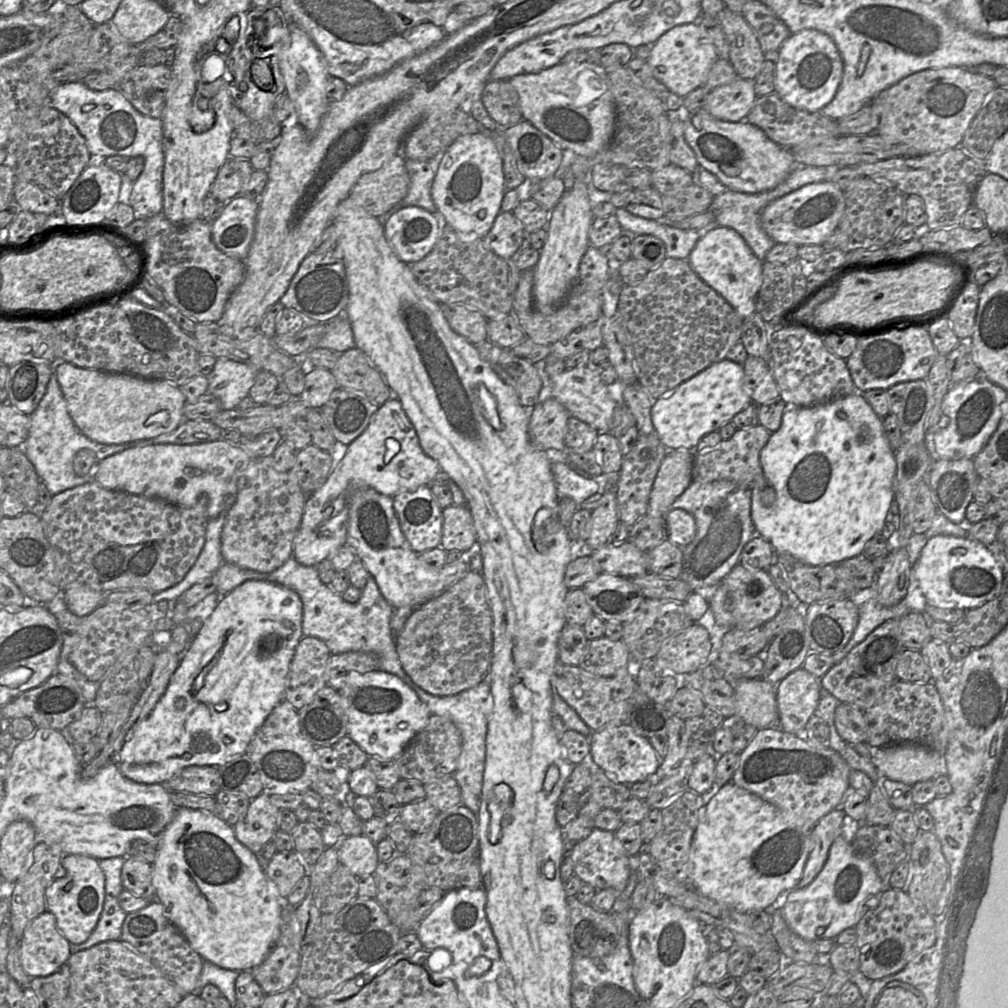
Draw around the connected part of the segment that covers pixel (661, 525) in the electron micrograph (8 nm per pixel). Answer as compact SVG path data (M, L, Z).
M644 515L630 527L627 541L641 551L648 552L666 539L665 517Z

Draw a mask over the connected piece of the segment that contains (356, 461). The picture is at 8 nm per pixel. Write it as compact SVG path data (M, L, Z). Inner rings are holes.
M396 398L380 405L367 428L353 442L341 450L325 483L307 496L301 523L293 542L293 558L303 566L316 566L346 545L349 497L355 490L369 487L385 496L393 497L400 491L415 491L419 486L430 486L440 471L439 464L422 450L414 426ZM396 439L400 450L389 462L384 462L386 440Z

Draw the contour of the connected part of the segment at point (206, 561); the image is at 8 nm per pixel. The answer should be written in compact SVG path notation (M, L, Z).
M236 494L225 495L224 507L219 516L208 519L205 543L194 565L179 583L154 594L152 604L157 604L162 600L176 601L191 586L212 576L225 563L221 553L221 533L225 518L235 500Z

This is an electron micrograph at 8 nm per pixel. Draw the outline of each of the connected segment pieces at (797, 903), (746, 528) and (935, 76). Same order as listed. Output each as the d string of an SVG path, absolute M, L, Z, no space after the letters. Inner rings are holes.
M841 835L833 841L828 858L815 879L804 888L791 890L782 908L783 917L788 927L807 942L836 939L845 929L856 927L862 917L860 904L888 888L874 865L857 854Z
M693 480L671 508L683 509L695 519L695 538L682 548L680 579L691 587L692 592L701 594L709 603L716 586L739 563L743 547L756 535L751 518L751 489L741 488L728 480L708 483Z
M943 67L916 72L883 90L869 103L877 108L879 116L874 133L888 143L910 146L914 155L956 148L996 86L993 78L968 68Z

